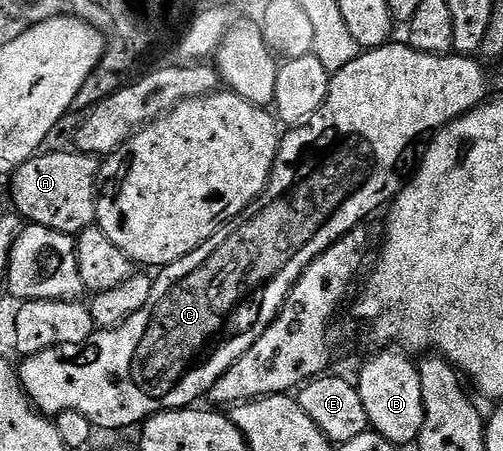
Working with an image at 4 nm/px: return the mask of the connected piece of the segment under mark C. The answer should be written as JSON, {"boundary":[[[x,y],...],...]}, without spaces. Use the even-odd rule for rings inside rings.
{"boundary":[[[391,41],[382,47],[363,50],[355,59],[348,61],[348,65],[344,65],[339,71],[333,72],[330,76],[330,88],[324,105],[320,105],[320,109],[316,109],[316,113],[312,113],[312,117],[308,117],[303,123],[291,126],[287,130],[290,132],[287,135],[285,132],[281,136],[278,144],[278,156],[274,162],[270,179],[266,183],[266,188],[236,218],[230,219],[223,227],[218,228],[216,233],[212,233],[212,237],[208,237],[208,241],[204,241],[204,245],[200,245],[192,253],[180,257],[180,261],[161,268],[154,279],[154,288],[148,297],[148,305],[144,305],[144,309],[132,313],[132,317],[128,317],[118,327],[95,330],[94,334],[88,337],[88,341],[77,349],[72,345],[53,347],[39,355],[27,355],[21,360],[22,367],[20,363],[17,372],[30,402],[47,417],[57,417],[65,411],[75,411],[76,413],[84,413],[84,417],[88,417],[95,428],[102,430],[103,427],[106,431],[118,431],[121,427],[135,426],[134,428],[137,428],[145,423],[151,415],[159,415],[161,411],[189,408],[191,405],[197,404],[194,402],[201,395],[202,398],[209,396],[212,385],[216,385],[218,378],[237,359],[244,357],[244,353],[248,353],[248,349],[252,349],[252,345],[256,345],[260,333],[264,333],[264,329],[270,326],[270,322],[276,318],[278,312],[286,304],[291,289],[304,273],[304,269],[308,269],[311,261],[320,257],[320,253],[328,250],[337,239],[343,239],[352,229],[363,226],[367,222],[365,219],[373,211],[380,210],[382,206],[383,210],[393,200],[394,196],[402,190],[404,179],[398,176],[398,162],[401,161],[402,154],[421,135],[427,134],[426,136],[429,136],[446,126],[447,123],[452,122],[452,120],[467,115],[469,111],[482,106],[487,95],[486,75],[482,72],[481,65],[483,66],[477,58],[468,55],[457,53],[433,55],[432,53],[417,51],[415,47],[410,46],[409,42],[397,43],[397,41]]]}

